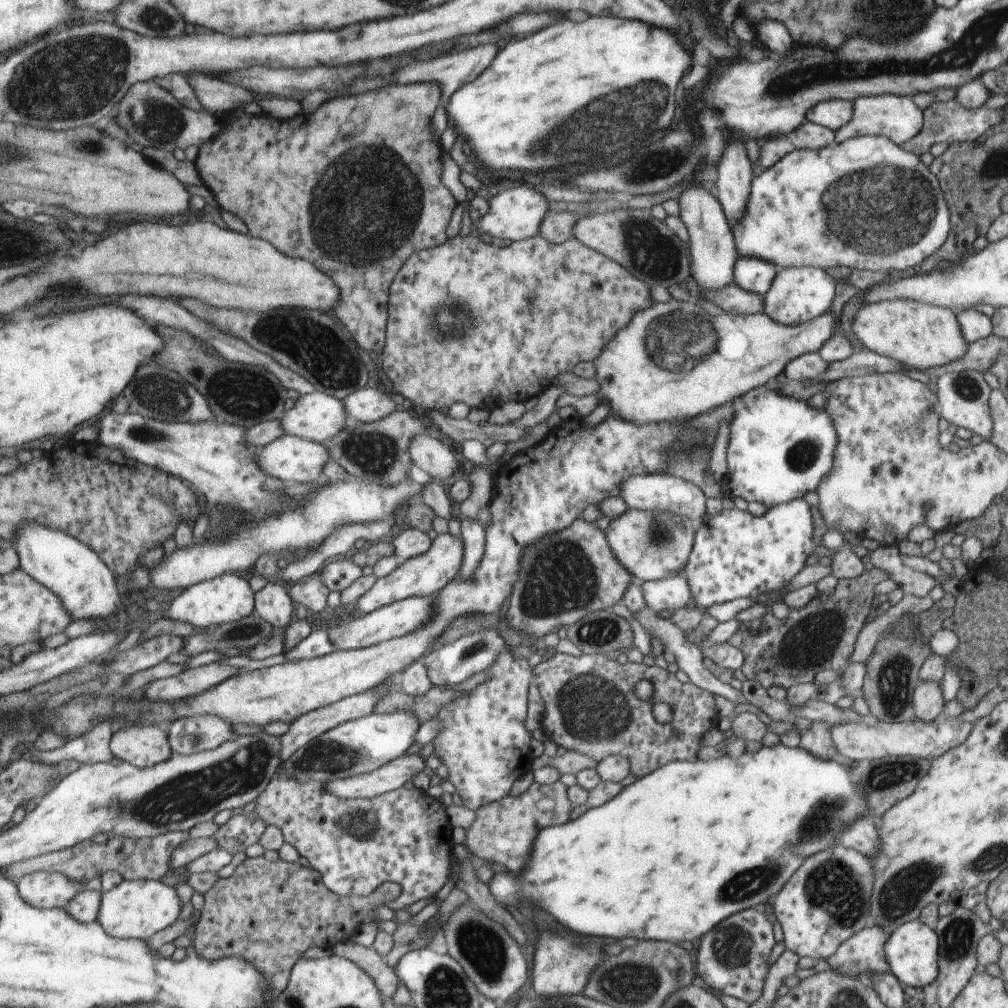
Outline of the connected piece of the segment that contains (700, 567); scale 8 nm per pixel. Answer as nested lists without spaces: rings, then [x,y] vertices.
[[[803,499],[767,508],[761,516],[753,516],[735,506],[721,508],[714,515],[705,515],[698,522],[696,540],[693,540],[692,554],[682,575],[688,581],[694,607],[706,614],[707,608],[737,598],[754,599],[765,592],[777,592],[783,584],[800,570],[807,554],[811,552],[811,513],[809,505]]]

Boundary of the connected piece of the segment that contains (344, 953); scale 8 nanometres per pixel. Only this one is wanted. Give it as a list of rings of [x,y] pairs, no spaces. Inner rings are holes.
[[[342,941],[335,946],[335,954],[351,960],[360,970],[363,970],[375,984],[381,996],[390,1000],[397,990],[396,974],[386,966],[383,956],[375,953],[371,946],[363,947],[351,941]]]

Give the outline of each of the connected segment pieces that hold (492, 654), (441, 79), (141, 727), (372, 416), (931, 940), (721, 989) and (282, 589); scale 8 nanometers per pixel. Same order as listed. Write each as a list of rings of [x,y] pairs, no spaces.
[[[484,629],[478,633],[462,636],[452,644],[441,646],[435,651],[427,652],[421,658],[421,664],[432,686],[444,685],[447,688],[448,685],[461,683],[474,674],[485,671],[504,649],[506,649],[505,642],[495,629]]]
[[[473,43],[461,52],[453,52],[453,54],[445,54],[445,56],[439,56],[439,58],[433,58],[433,60],[425,60],[425,62],[411,62],[407,64],[405,68],[401,68],[395,76],[393,76],[393,82],[395,84],[409,83],[425,83],[425,82],[436,82],[440,86],[441,97],[440,105],[443,106],[444,110],[449,102],[449,96],[455,90],[458,90],[463,84],[473,81],[481,72],[483,68],[489,66],[489,62],[493,60],[493,56],[497,55],[497,44],[485,44],[485,45],[474,45]]]
[[[136,724],[117,731],[110,748],[114,756],[124,762],[141,769],[153,767],[174,756],[167,735],[154,724]]]
[[[359,388],[342,402],[350,422],[371,423],[395,411],[389,396],[373,388]]]
[[[919,918],[901,924],[900,927],[890,932],[884,944],[884,956],[888,960],[890,974],[903,988],[907,986],[912,986],[914,989],[923,988],[931,984],[937,976],[937,947],[938,940],[934,929],[921,924]]]
[[[751,907],[728,916],[694,944],[699,983],[711,991],[743,1000],[748,1005],[757,1002],[773,944],[773,930],[762,908]]]
[[[273,578],[263,589],[256,592],[255,612],[276,628],[291,625],[293,610],[296,610],[287,587],[287,584]]]

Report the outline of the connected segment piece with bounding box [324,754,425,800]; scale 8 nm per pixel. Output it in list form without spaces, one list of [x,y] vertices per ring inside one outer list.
[[[419,754],[398,757],[372,772],[333,780],[324,790],[342,800],[371,799],[403,787],[413,775],[423,771],[424,761]]]

